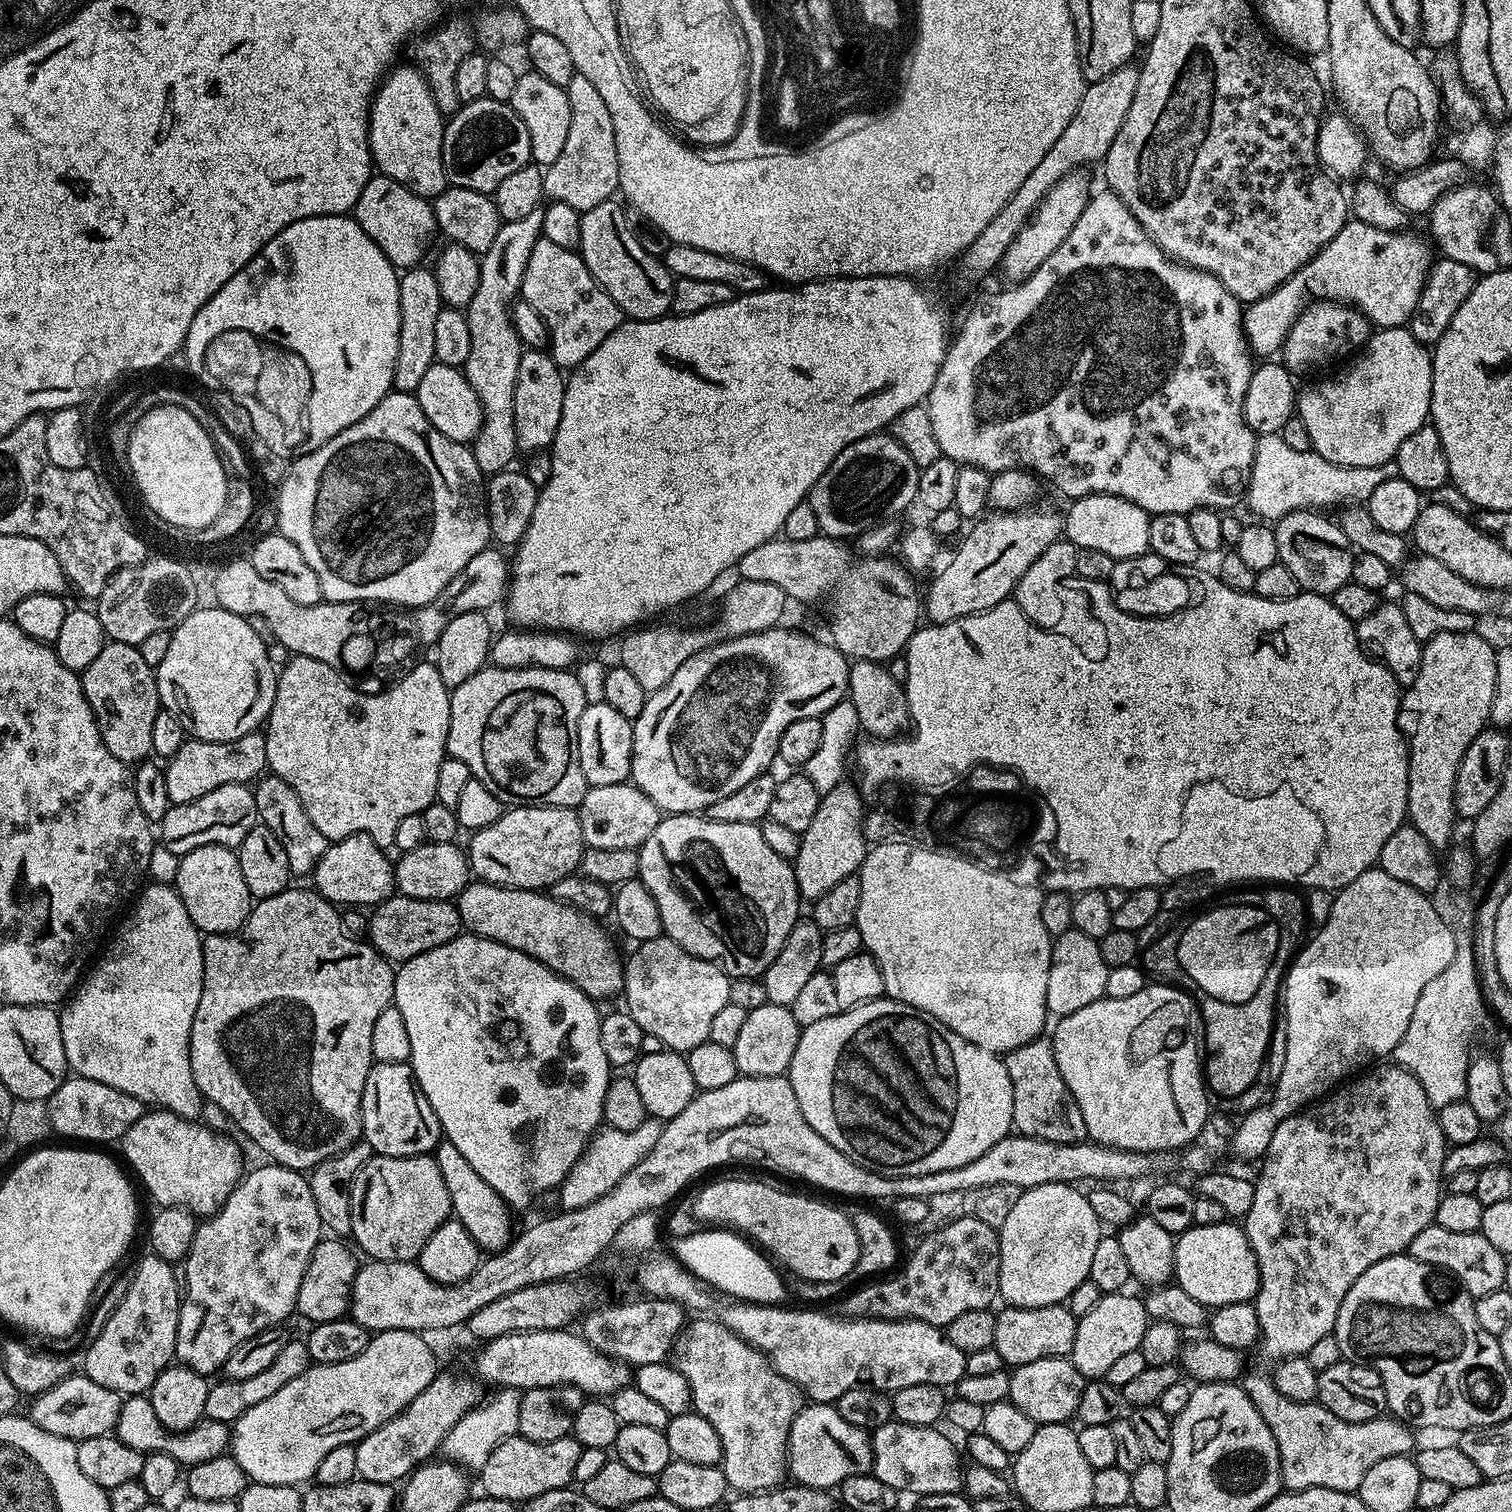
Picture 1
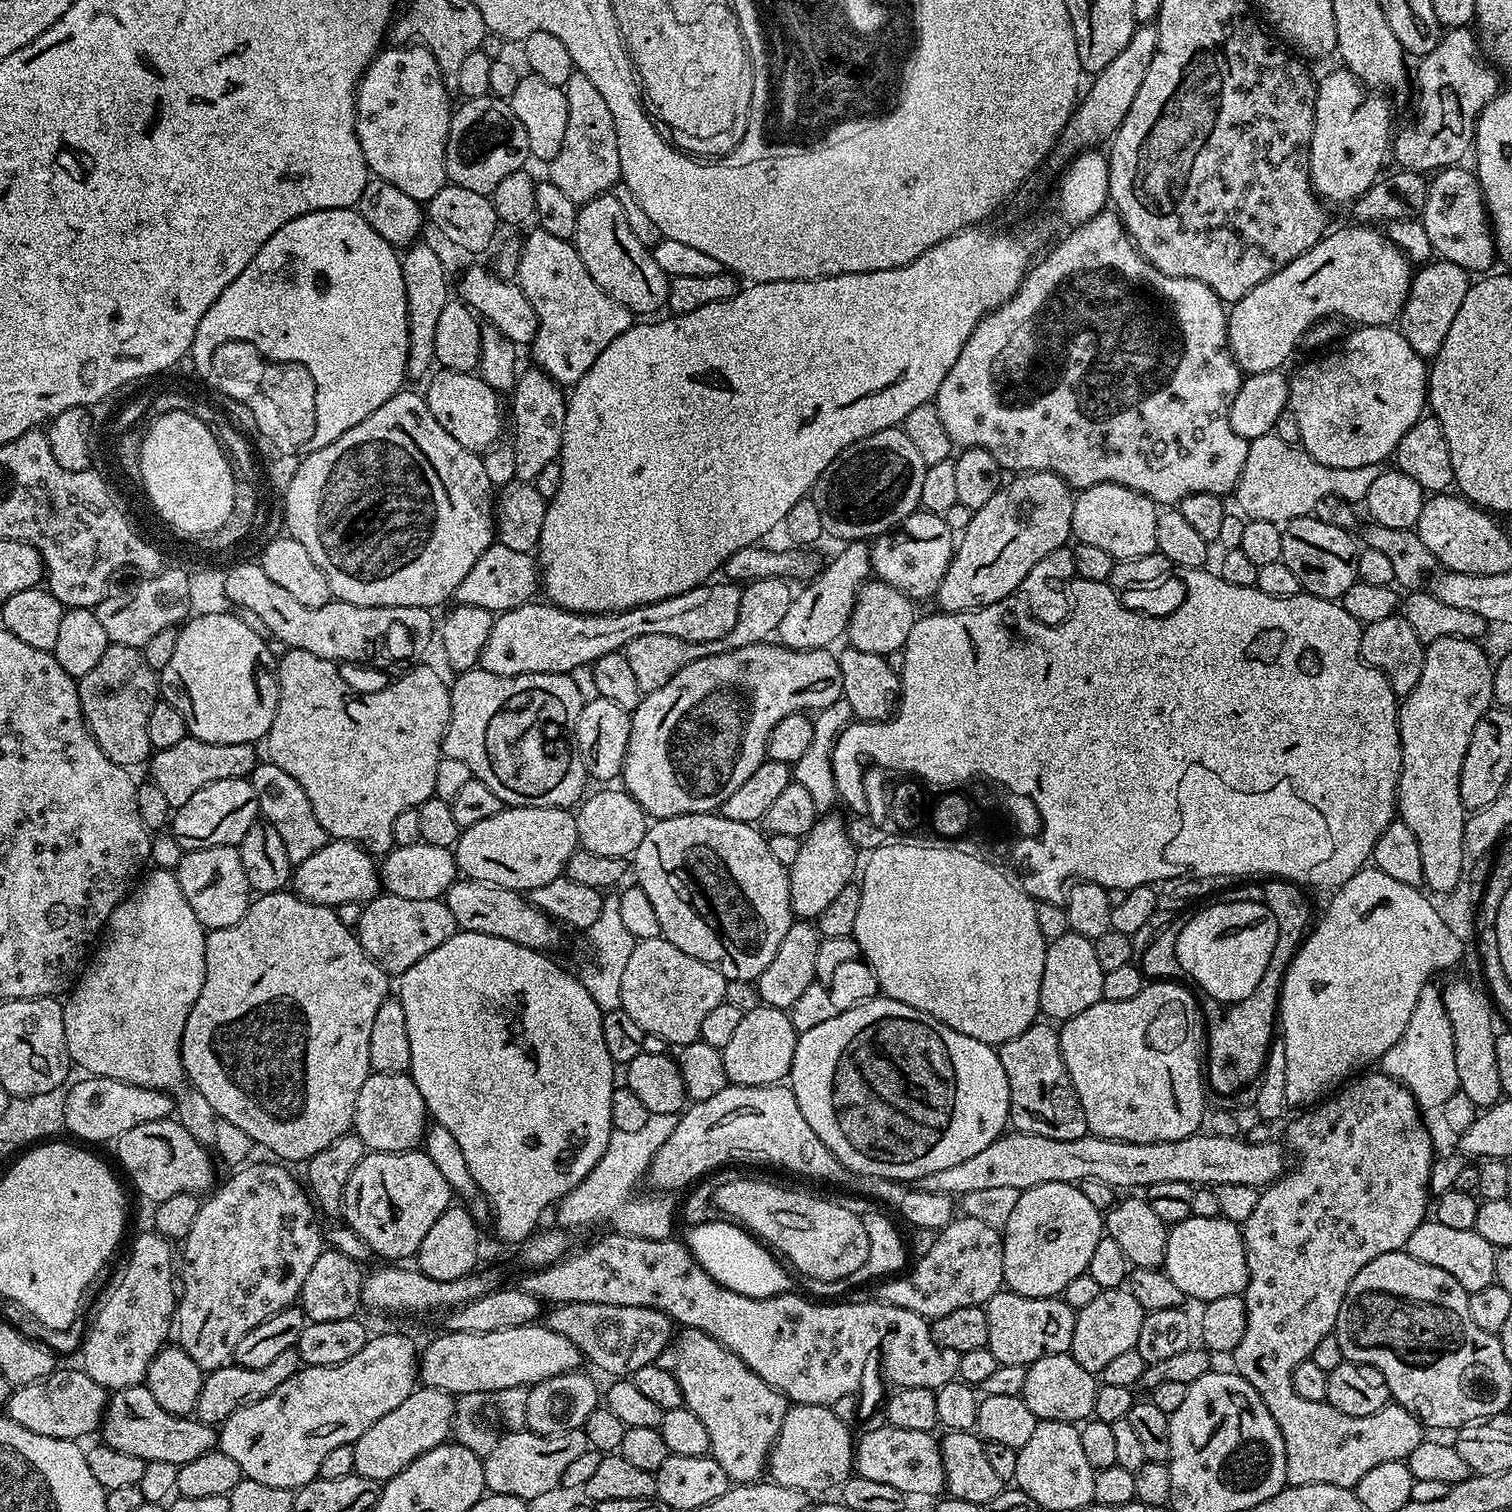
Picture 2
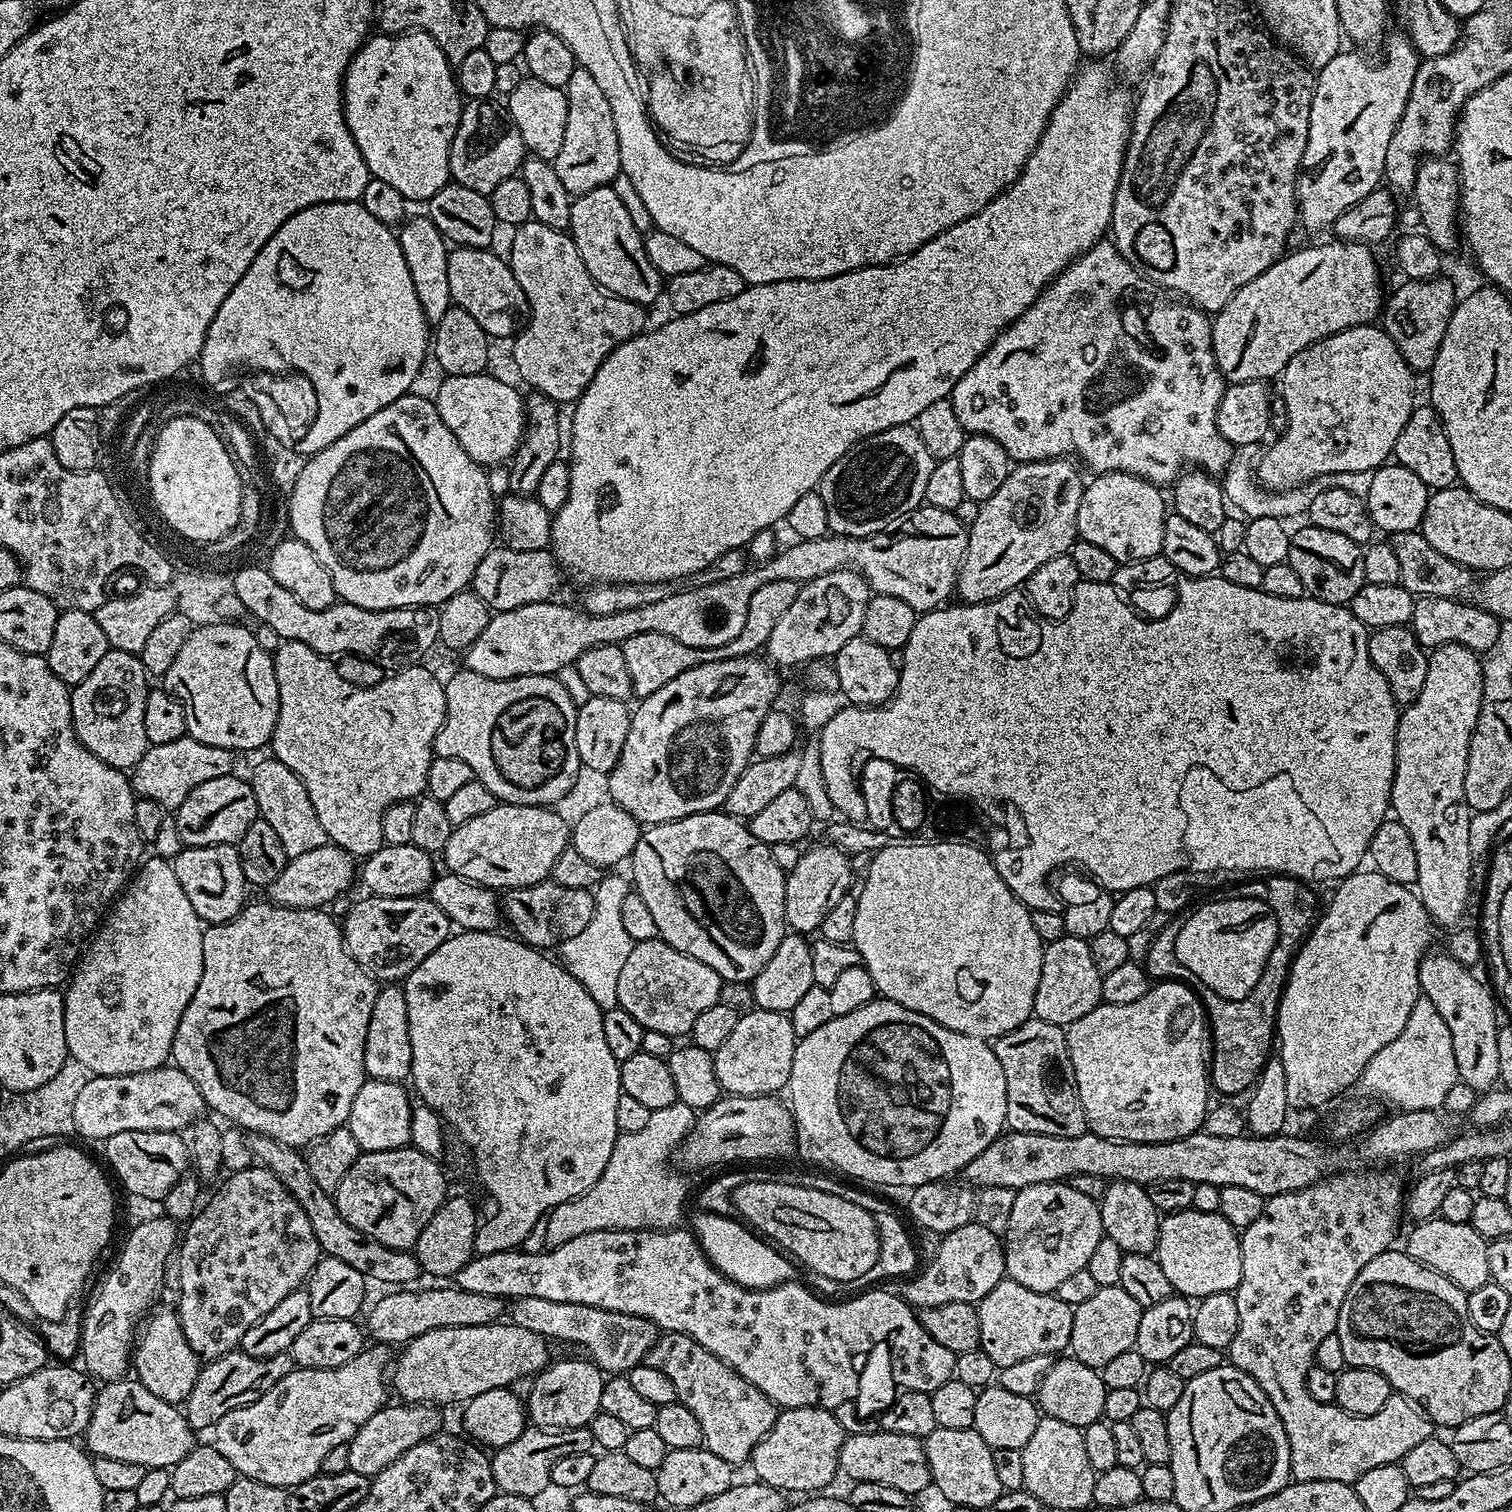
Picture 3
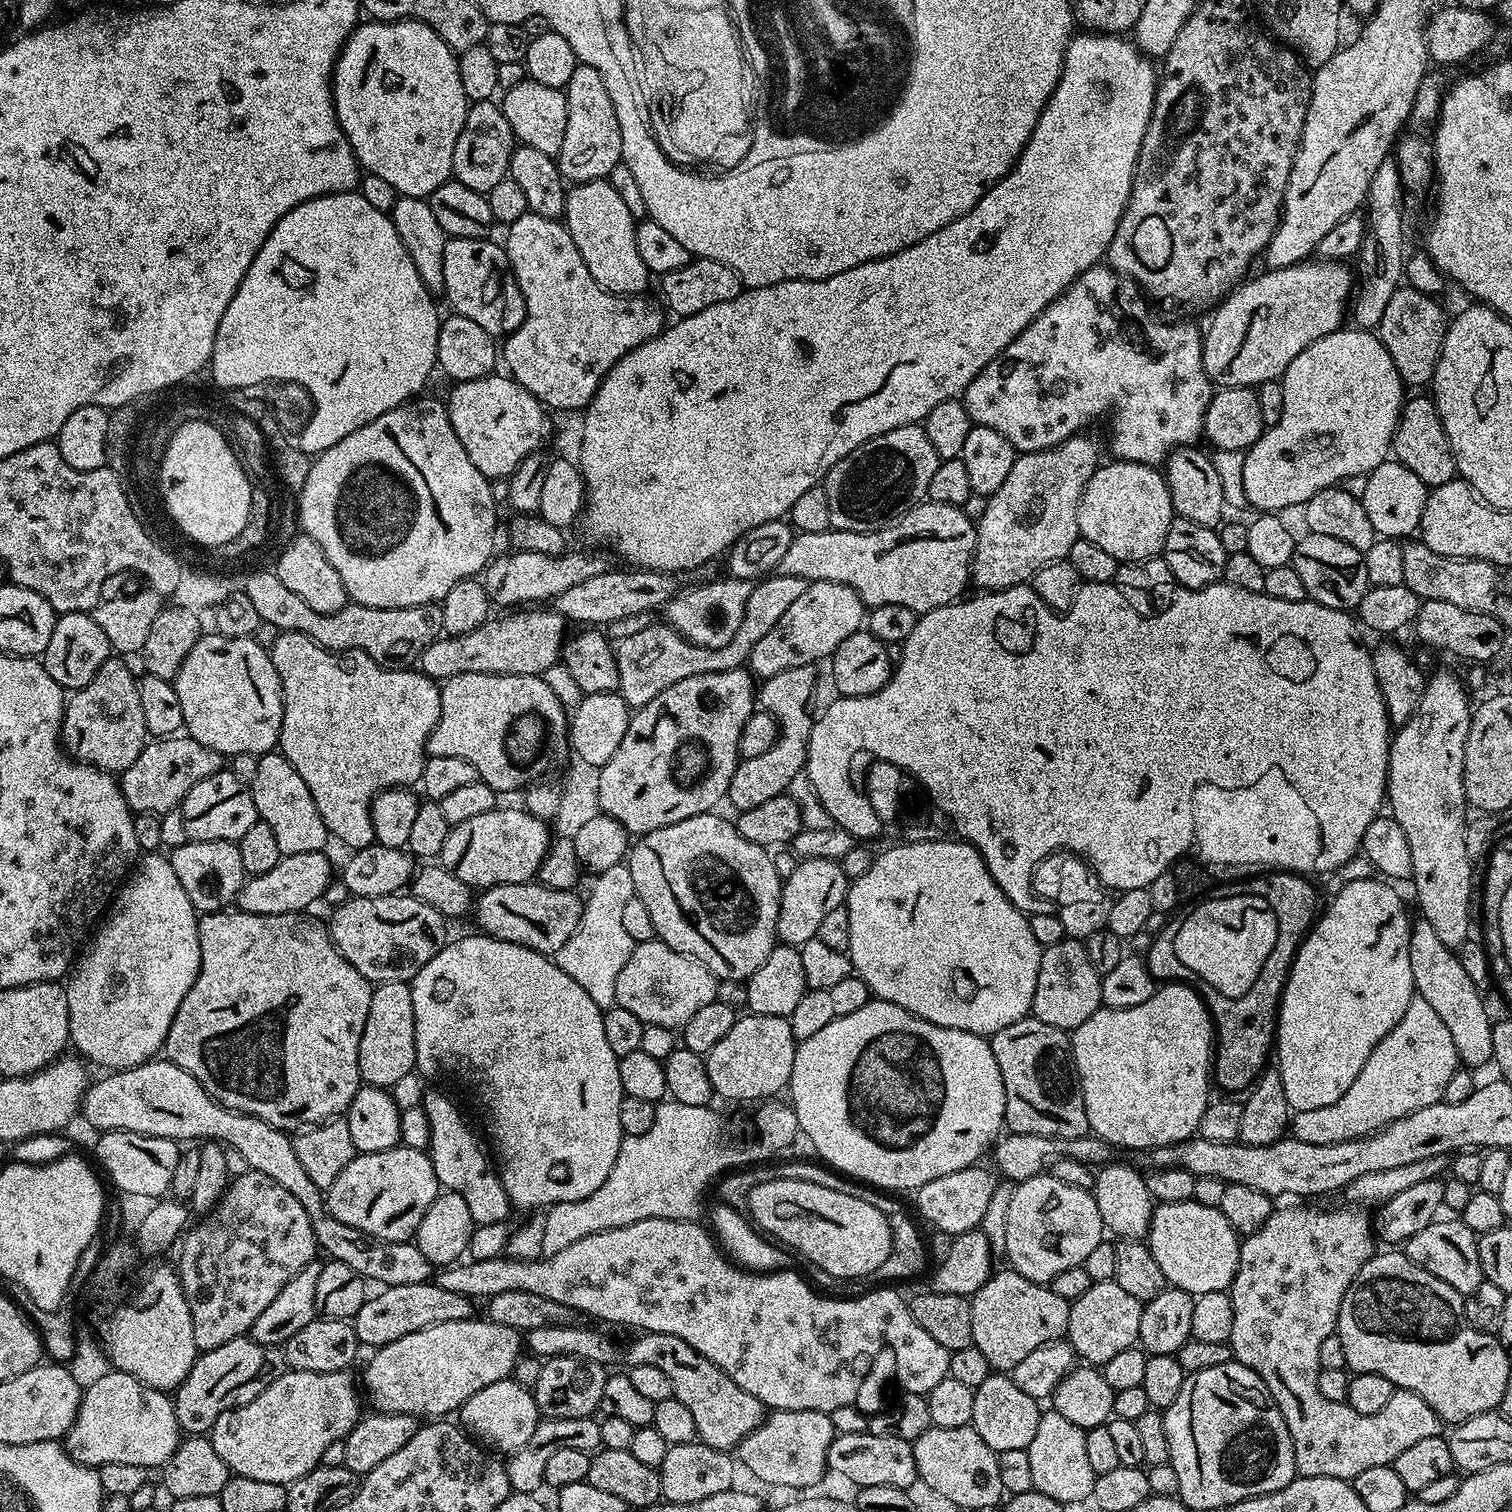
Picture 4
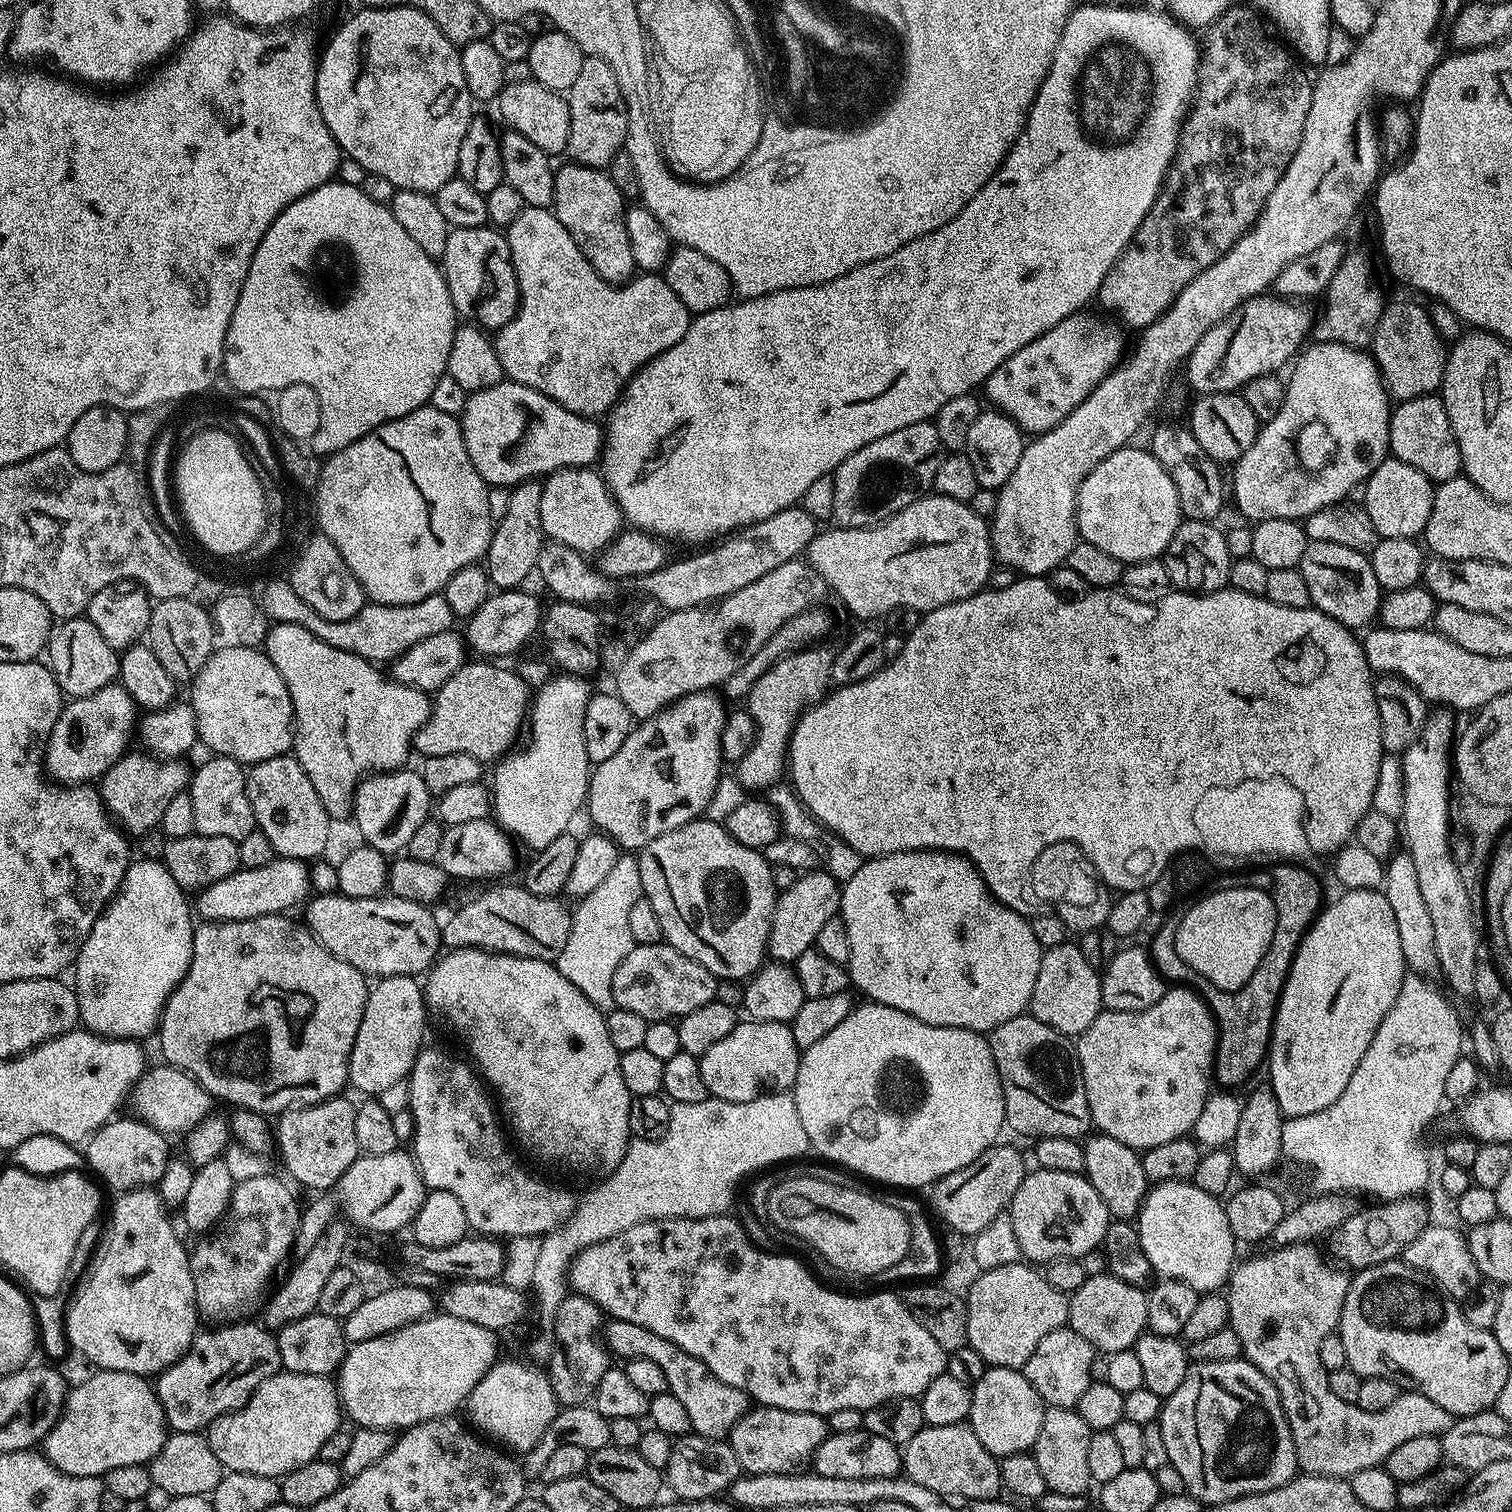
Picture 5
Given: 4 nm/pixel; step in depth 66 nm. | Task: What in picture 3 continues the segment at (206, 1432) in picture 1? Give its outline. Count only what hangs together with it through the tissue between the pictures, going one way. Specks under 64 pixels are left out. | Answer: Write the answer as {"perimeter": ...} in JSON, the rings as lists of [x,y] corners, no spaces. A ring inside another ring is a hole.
{"perimeter":[[[135,1378],[109,1380],[97,1391],[94,1410],[82,1436],[88,1439],[86,1448],[93,1457],[138,1462],[145,1470],[172,1469],[198,1443],[197,1433],[188,1425],[183,1411],[170,1402],[162,1402],[158,1394],[150,1394]]]}

